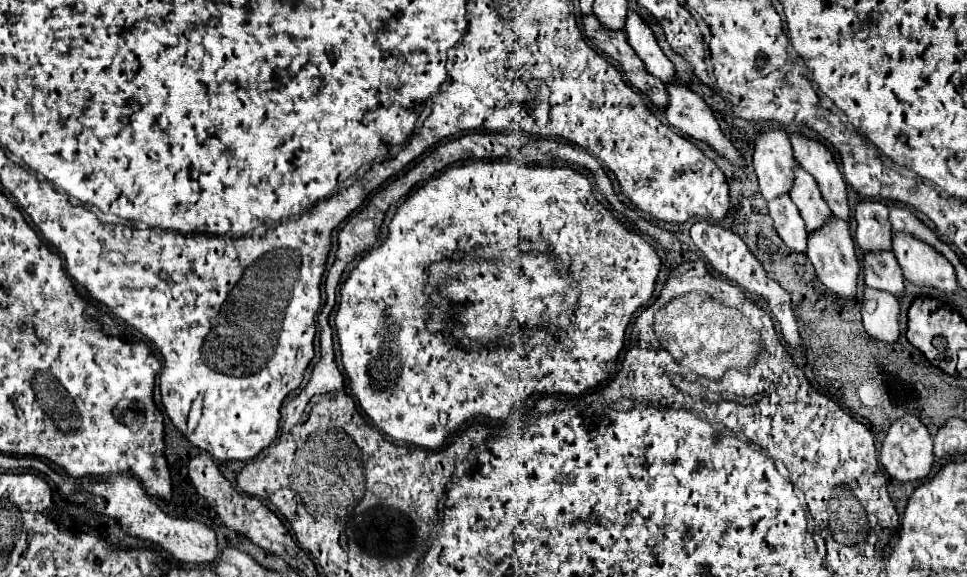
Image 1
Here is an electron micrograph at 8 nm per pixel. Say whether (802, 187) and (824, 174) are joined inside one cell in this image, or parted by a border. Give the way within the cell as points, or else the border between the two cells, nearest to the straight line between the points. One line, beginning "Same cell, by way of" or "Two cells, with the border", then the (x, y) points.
Two cells, with the border (795, 162), (798, 162), (814, 177), (822, 197), (826, 200), (833, 214)

